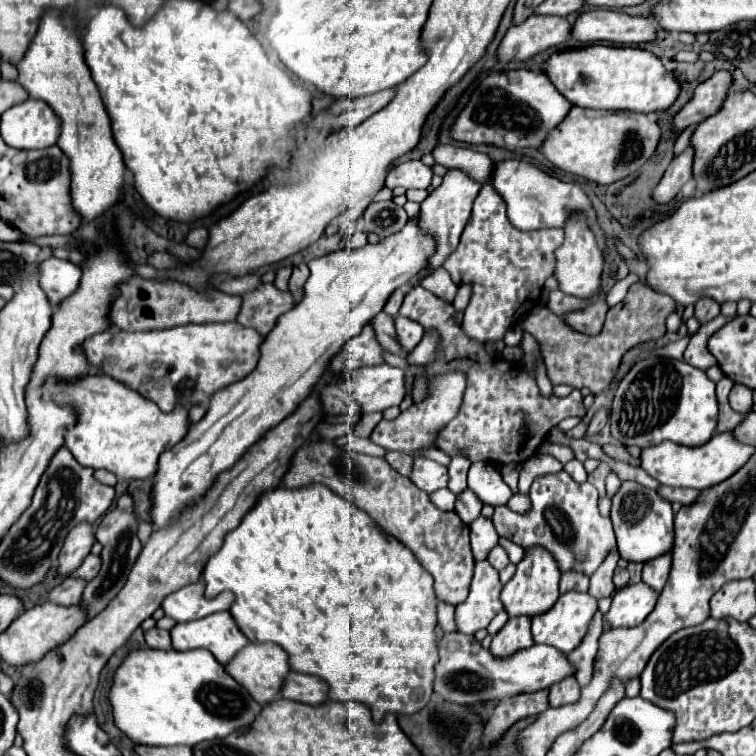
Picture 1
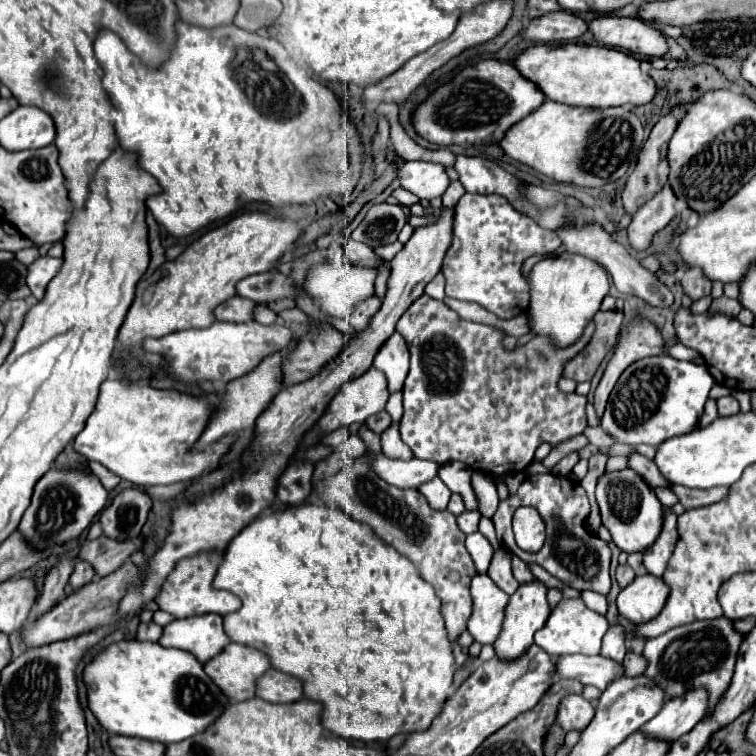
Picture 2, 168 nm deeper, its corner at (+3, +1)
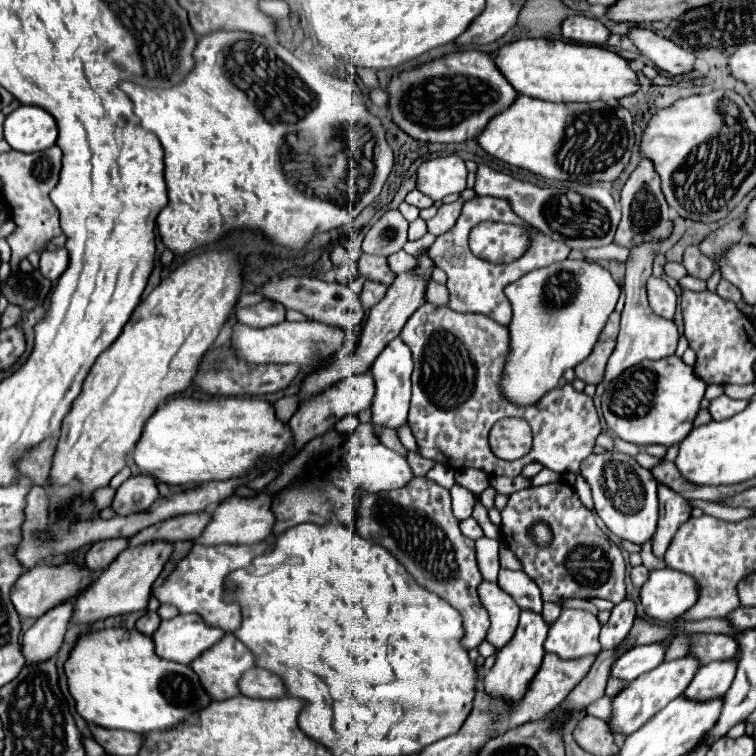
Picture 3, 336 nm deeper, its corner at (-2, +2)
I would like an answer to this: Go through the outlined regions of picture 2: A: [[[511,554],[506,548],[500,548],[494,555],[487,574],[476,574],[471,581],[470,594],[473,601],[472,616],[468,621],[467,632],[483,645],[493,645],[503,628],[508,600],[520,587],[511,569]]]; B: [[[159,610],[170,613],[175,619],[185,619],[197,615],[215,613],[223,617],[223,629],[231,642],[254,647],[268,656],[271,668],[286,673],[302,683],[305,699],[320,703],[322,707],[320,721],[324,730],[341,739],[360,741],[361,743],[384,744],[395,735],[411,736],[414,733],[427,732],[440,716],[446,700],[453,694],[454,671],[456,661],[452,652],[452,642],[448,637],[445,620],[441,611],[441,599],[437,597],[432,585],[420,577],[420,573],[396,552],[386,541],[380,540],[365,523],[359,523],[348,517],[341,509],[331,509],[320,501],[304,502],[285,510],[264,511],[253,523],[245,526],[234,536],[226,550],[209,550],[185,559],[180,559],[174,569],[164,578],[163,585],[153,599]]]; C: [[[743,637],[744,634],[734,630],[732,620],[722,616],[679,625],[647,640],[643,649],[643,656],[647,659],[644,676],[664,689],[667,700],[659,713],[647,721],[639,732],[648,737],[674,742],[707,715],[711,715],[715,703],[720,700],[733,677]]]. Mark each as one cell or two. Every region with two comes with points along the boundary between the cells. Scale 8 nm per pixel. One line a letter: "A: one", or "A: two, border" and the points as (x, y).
A: two, border (486, 574), (498, 585), (509, 596)
B: two, border (223, 550), (212, 584), (218, 589), (231, 592), (240, 602), (234, 612), (223, 617)
C: two, border (667, 699), (680, 696), (688, 688), (703, 686), (708, 693), (707, 714)

